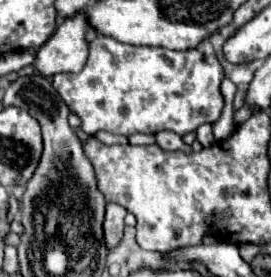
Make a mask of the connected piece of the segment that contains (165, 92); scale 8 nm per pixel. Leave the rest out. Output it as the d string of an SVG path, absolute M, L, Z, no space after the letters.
M97 36L89 44L89 58L85 68L79 74L57 74L53 76L53 88L65 100L71 112L79 114L81 128L87 134L95 134L99 130L131 136L137 132L157 134L163 130L173 130L179 136L197 130L205 122L217 122L223 108L223 96L219 84L224 79L224 69L214 51L204 53L203 47L212 48L209 39L200 43L200 50L167 50L167 48L151 48L151 46L131 46L117 42L109 36Z

